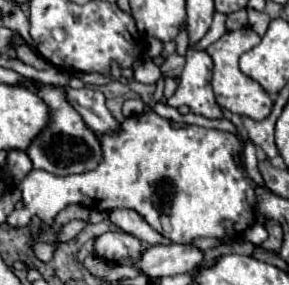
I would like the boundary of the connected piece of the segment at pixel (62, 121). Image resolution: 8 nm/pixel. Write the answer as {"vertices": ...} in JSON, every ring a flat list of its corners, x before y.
{"vertices":[[26,79,18,85,34,91,48,105,48,113,50,113,46,127,32,139,30,147,24,151,30,157,34,169,48,171,56,177,94,171,102,163,102,143,100,143,98,135,82,121,78,111,70,105,66,91,56,85,46,85,46,83,36,85,36,81,32,81,32,79]]}

